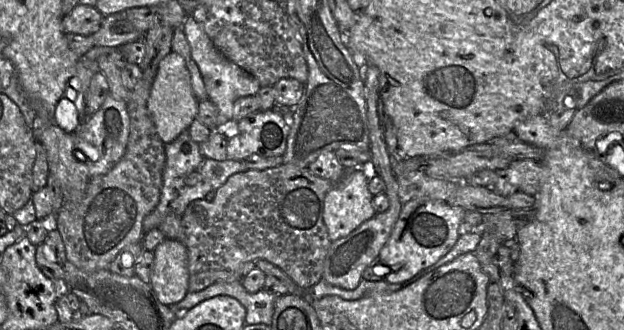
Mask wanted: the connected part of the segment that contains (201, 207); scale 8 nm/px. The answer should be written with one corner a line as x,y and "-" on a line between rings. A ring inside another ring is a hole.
284,163
265,170
236,173
215,191
211,201
191,202
181,217
182,243
188,250
188,292
198,292
218,282
242,280
240,268
244,263
267,260
287,274
301,290
311,293
311,288
322,279
331,245
324,224
324,198
335,183
315,176
309,168

